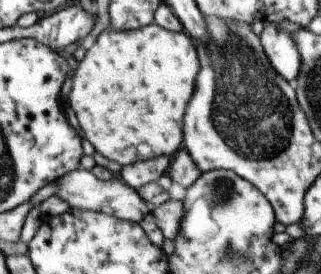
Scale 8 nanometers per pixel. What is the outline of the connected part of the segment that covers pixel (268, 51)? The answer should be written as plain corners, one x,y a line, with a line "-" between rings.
265,21
259,37
259,44
271,68
288,83
293,83
299,74
301,56
297,52
295,42
291,40
289,32
279,30
277,22

